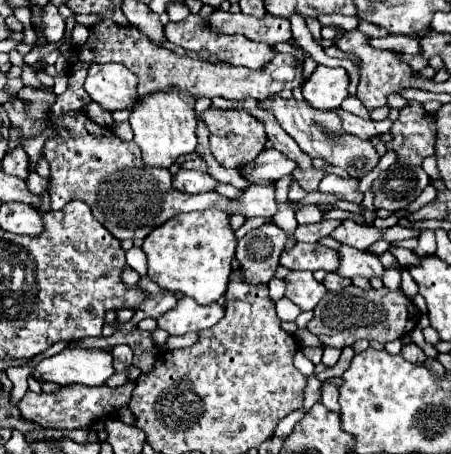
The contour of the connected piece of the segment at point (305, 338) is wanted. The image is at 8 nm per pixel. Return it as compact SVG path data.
M307 328L297 330L295 336L303 347L318 347L321 344L318 337L309 332Z

